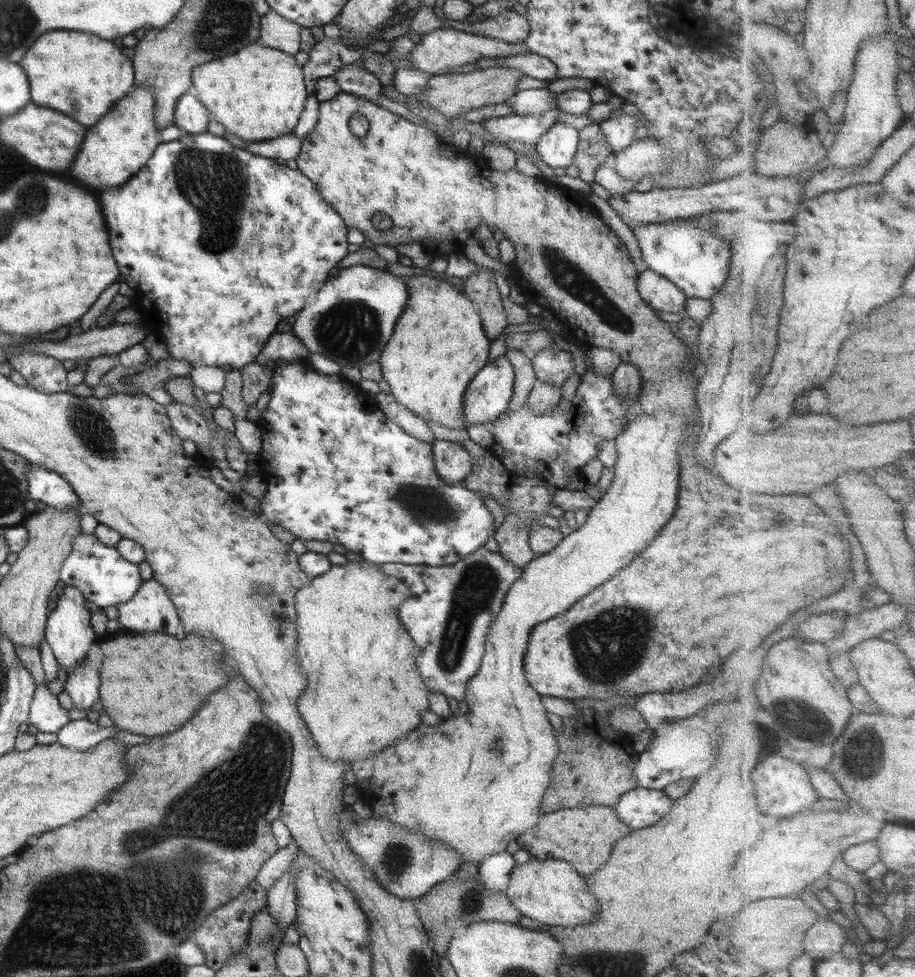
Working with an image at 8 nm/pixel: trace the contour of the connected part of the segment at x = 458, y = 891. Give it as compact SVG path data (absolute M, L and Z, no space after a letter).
M478 873L472 874L472 878L468 880L449 877L446 881L436 884L424 896L419 896L414 904L433 951L444 956L446 949L449 949L450 940L463 934L470 924L482 921L519 924L522 915L505 891L492 891L482 887Z

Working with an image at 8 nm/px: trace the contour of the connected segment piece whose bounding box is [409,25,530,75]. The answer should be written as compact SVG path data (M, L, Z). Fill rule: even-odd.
M453 25L436 28L428 34L421 35L420 42L409 54L409 60L415 66L414 68L431 75L438 75L451 72L453 67L476 64L480 59L500 59L512 55L527 55L528 53L530 52L524 48L524 44L512 44L504 42L504 40L498 40L498 38L470 34L462 30L461 27Z

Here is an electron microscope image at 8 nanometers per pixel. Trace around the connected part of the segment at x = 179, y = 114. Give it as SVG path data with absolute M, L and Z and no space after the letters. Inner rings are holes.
M192 91L183 94L178 99L174 110L174 124L182 131L190 134L202 134L208 130L208 123L212 120L209 110L198 100Z

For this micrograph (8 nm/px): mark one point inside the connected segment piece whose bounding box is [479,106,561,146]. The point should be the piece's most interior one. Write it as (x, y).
(527, 129)

